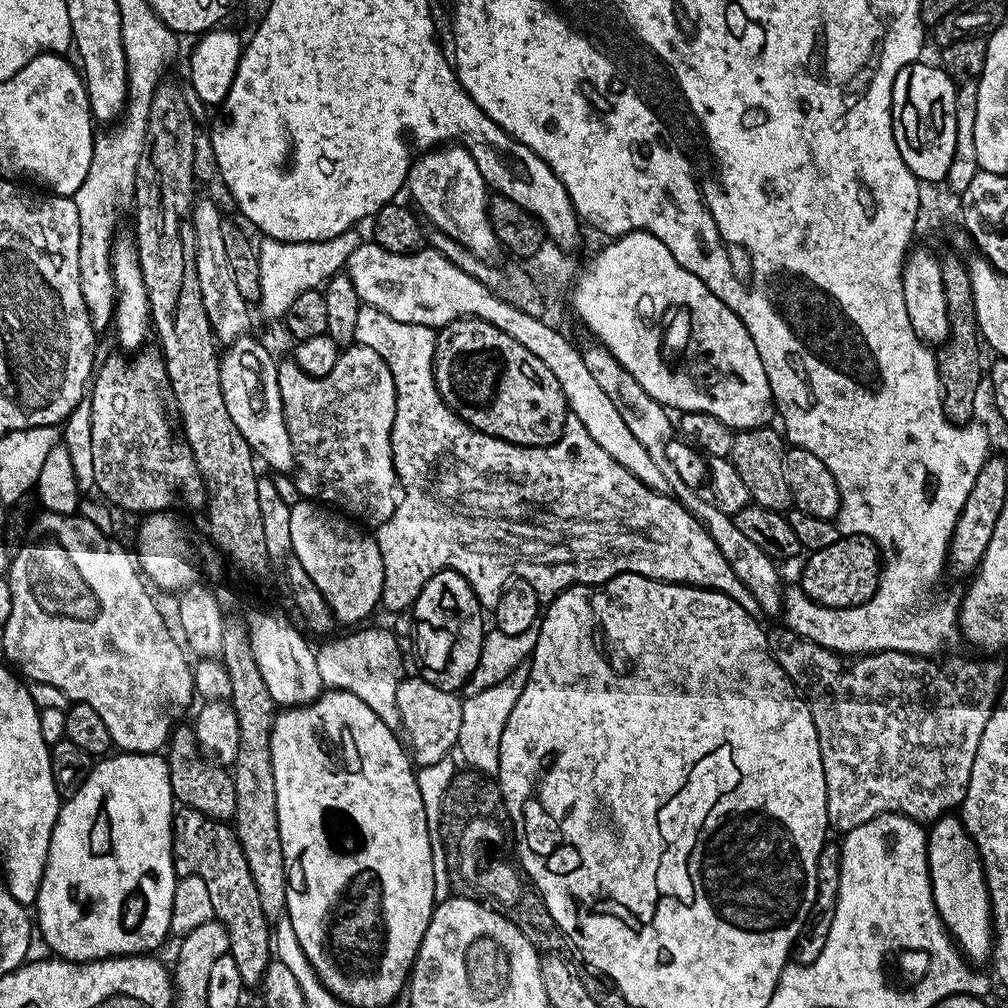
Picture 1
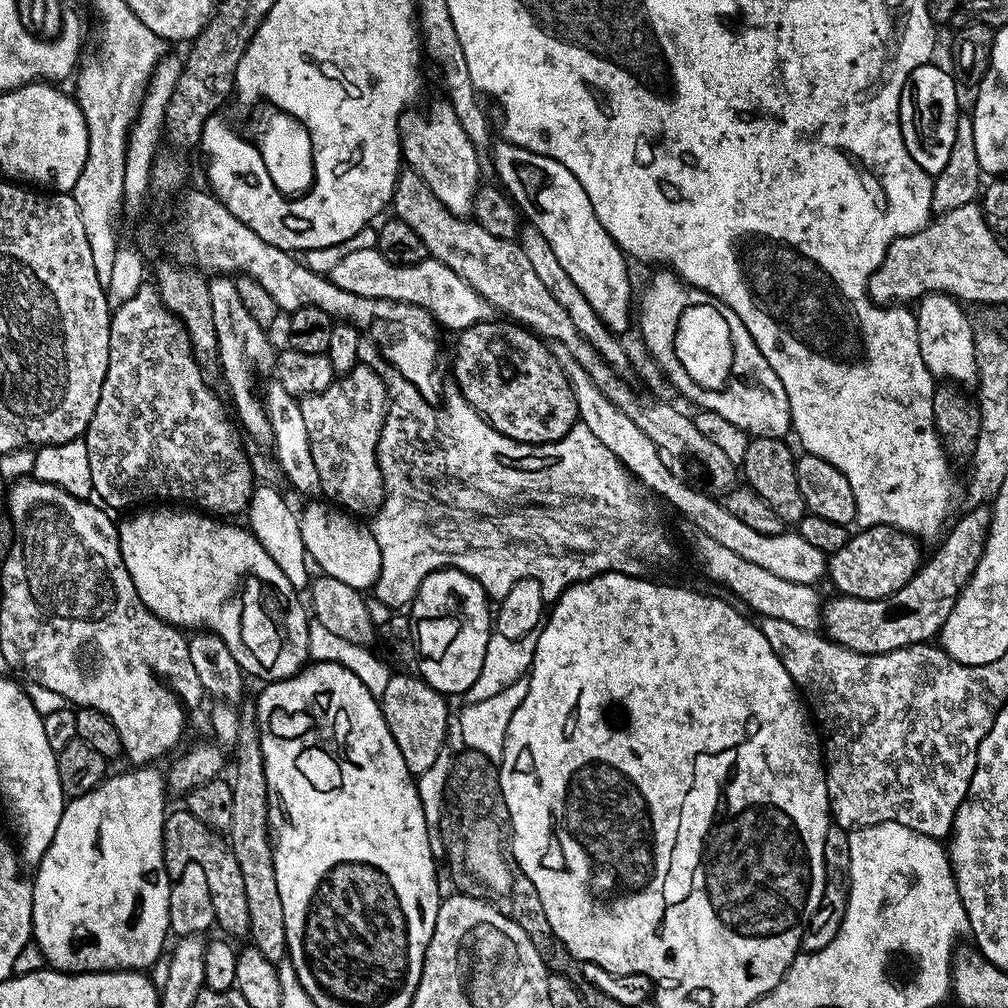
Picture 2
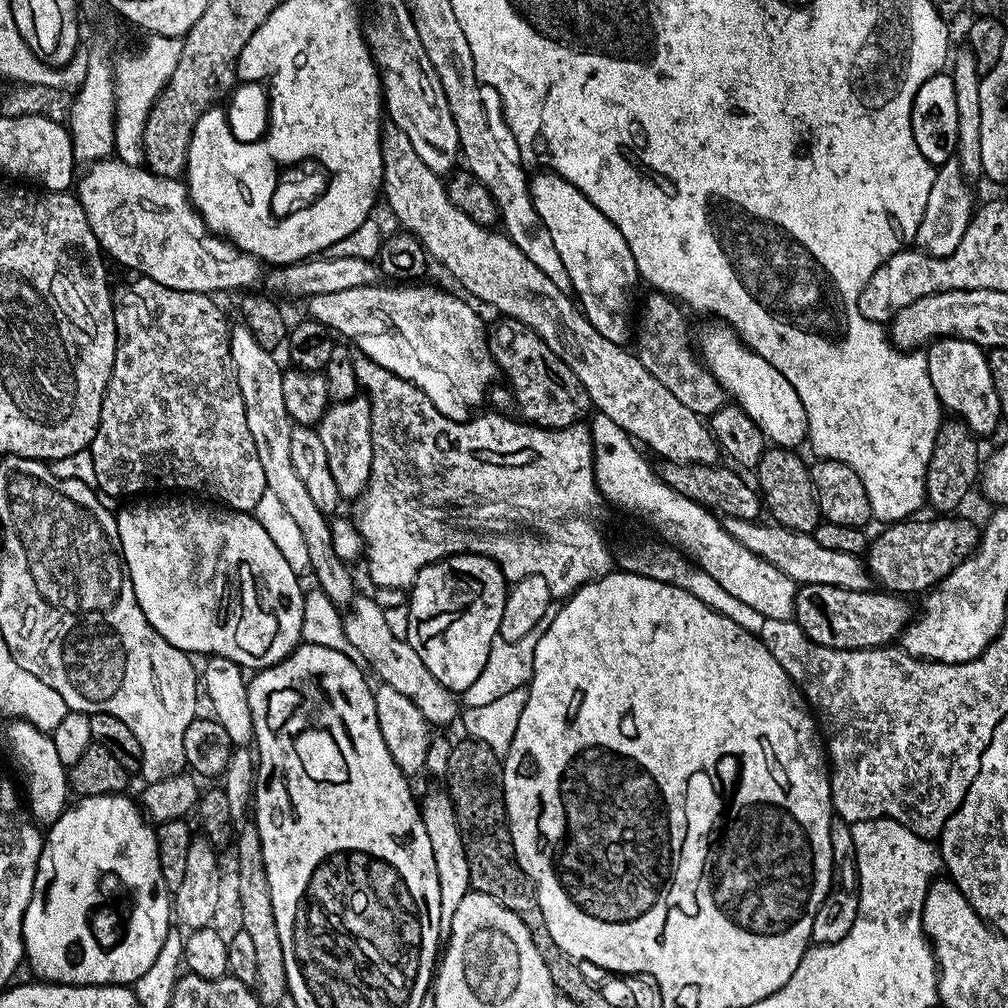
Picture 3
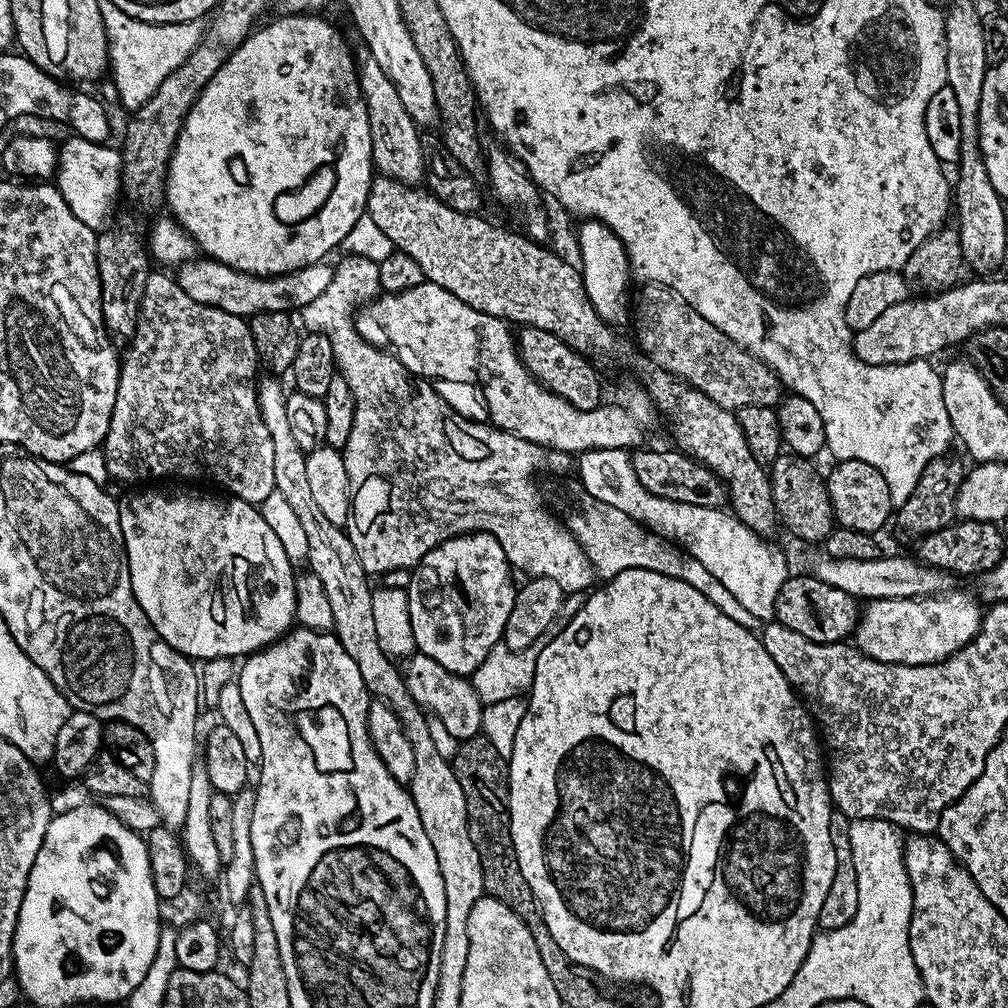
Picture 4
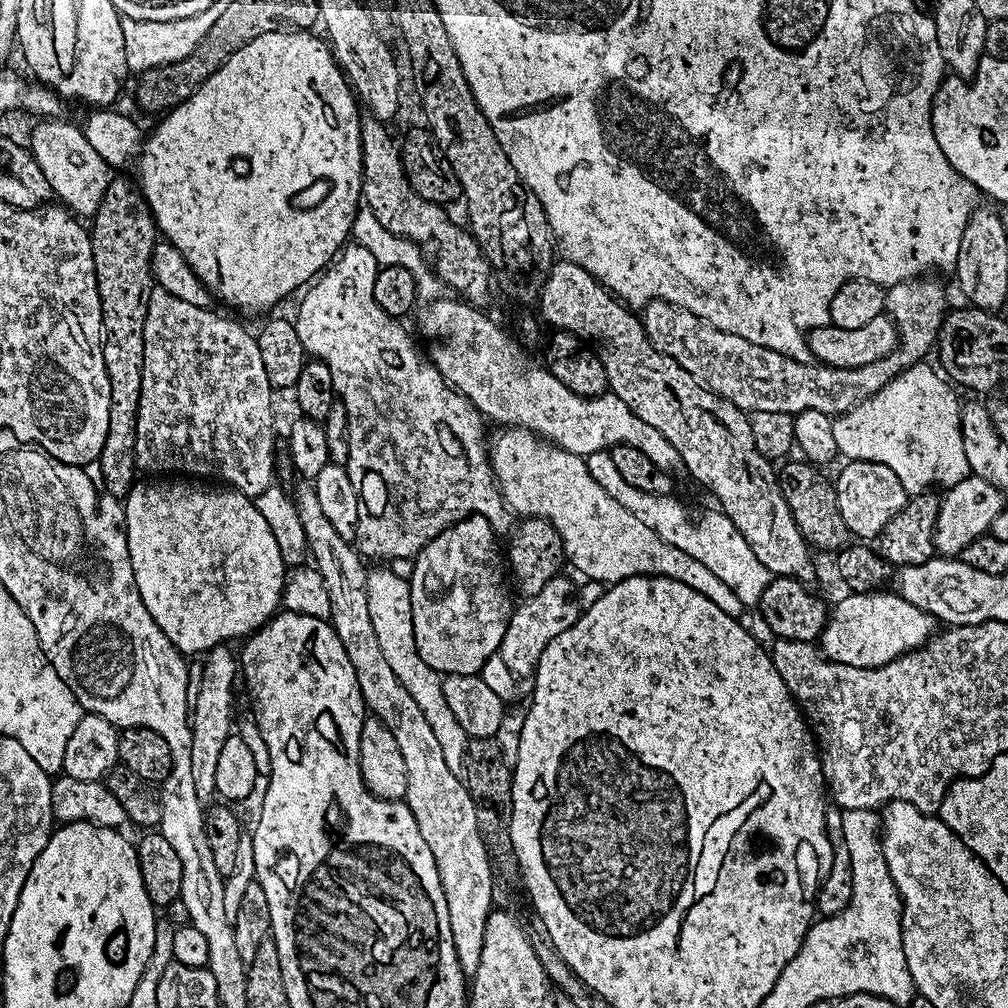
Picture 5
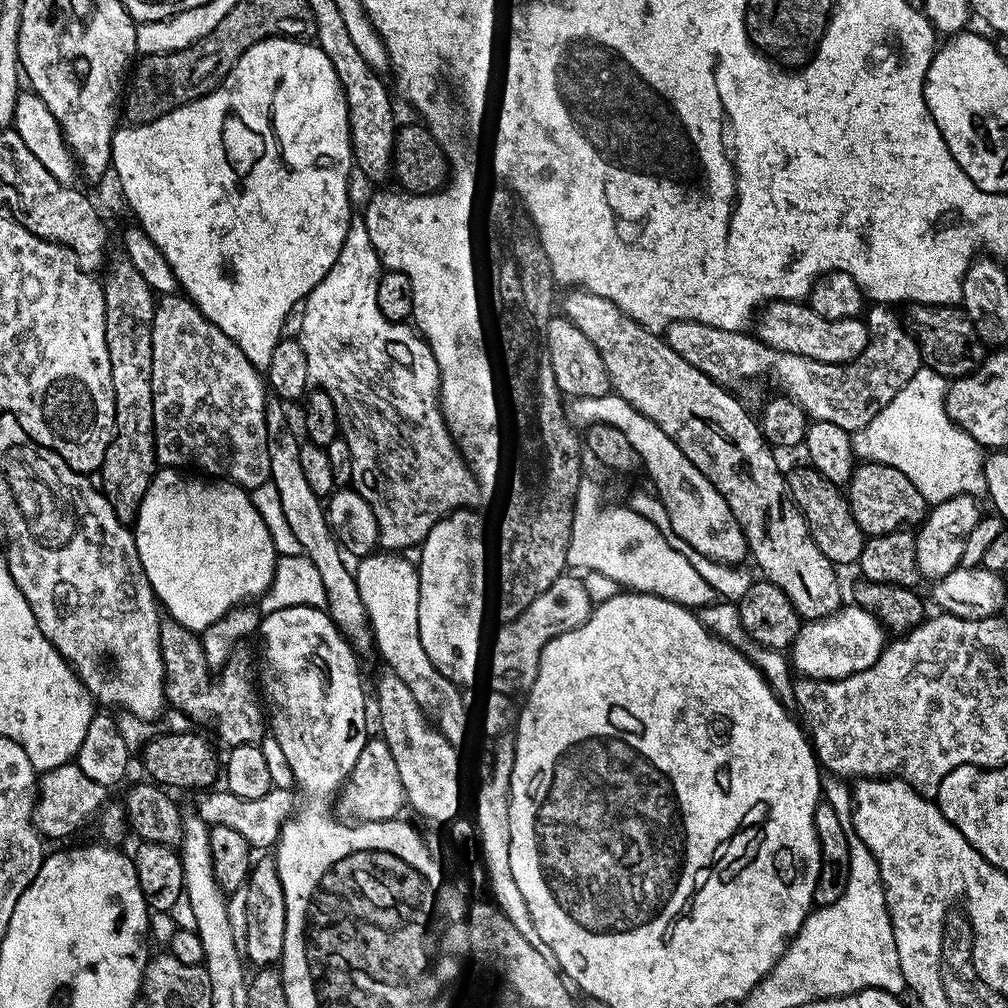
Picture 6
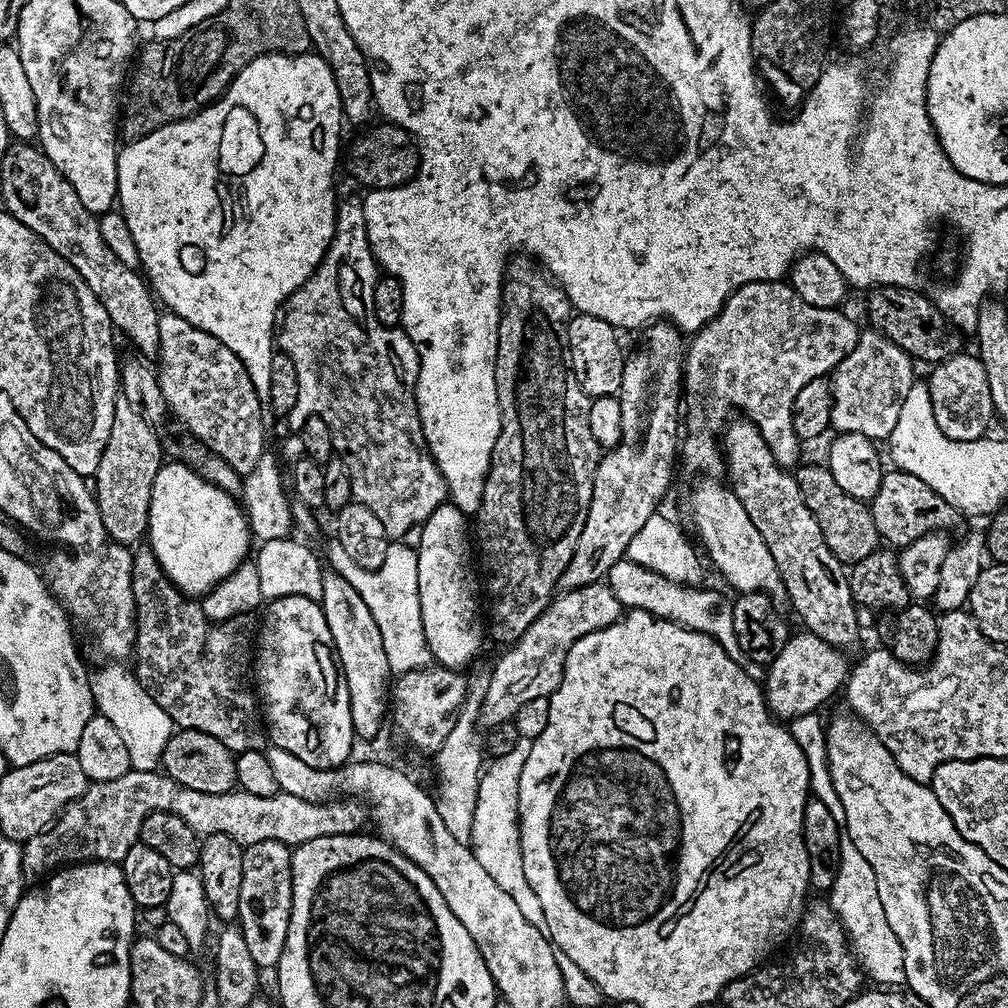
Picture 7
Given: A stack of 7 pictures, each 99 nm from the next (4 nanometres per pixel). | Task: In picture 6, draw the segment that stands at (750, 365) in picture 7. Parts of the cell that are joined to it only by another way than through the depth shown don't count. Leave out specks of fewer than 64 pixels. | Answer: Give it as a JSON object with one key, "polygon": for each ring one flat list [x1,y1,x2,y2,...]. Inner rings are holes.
{"polygon":[[774,300,763,309,763,312,759,317,759,320,761,319,760,332,758,331,759,339,768,343,771,348,779,348,781,352,798,354,811,360,821,360,823,364,849,364,854,358,858,358,858,354,862,354,862,350,869,341,868,325,863,319,831,320,830,318,822,318,822,314,818,314,804,302]]}

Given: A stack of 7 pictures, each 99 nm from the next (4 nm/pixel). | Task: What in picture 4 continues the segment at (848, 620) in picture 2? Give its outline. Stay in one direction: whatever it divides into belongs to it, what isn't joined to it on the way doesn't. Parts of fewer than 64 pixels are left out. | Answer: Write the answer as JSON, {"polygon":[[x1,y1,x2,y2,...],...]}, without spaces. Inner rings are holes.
{"polygon":[[792,574,786,582,782,582,782,590,778,590,775,623,794,630,794,634,802,634,802,638,810,642,839,644,847,641,855,633,856,621,860,619,861,611,857,597,846,594,846,590,830,586,814,574]]}

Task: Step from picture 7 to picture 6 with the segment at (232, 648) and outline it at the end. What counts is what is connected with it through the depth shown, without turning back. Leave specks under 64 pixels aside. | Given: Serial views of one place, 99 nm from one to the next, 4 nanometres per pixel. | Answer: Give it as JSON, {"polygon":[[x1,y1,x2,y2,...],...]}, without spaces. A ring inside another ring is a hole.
{"polygon":[[171,618,165,619,160,626,160,654,164,660,164,695,167,703,200,724,209,724,220,735,225,746,259,745,266,735,266,716,258,699,257,685,256,688,252,685,252,656,245,648,237,647,223,668,219,669,217,676,220,677,208,680,210,672,204,662,199,635]]}

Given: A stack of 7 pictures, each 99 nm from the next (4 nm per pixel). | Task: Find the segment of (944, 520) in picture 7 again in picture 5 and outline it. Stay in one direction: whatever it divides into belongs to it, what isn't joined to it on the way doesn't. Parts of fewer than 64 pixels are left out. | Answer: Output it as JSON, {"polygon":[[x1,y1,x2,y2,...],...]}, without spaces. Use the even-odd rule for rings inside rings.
{"polygon":[[850,460,843,465,837,476,834,476,838,514,842,514,842,522,846,522,849,533,864,542,872,542,879,537,881,530,902,510,902,506,910,498,910,493,898,482,898,474,890,470,890,466,882,466,869,460]]}

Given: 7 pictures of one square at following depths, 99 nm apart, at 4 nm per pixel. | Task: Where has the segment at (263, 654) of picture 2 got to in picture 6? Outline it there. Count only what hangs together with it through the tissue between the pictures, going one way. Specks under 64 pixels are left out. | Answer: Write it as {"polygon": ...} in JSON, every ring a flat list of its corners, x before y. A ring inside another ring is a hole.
{"polygon":[[164,466,153,475,134,521,134,535,140,569,148,579,159,607,177,624,199,634,206,626,218,622,218,618,231,608,263,596,278,557,270,530,266,530,266,522,262,522,262,514,258,514,247,491,243,492,228,480,203,480,184,472,187,471,176,466]]}

